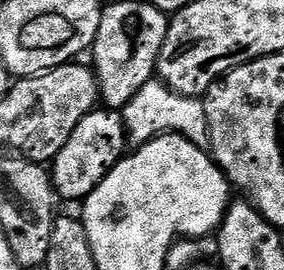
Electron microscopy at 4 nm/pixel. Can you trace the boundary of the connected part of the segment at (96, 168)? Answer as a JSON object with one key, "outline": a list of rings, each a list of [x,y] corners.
{"outline":[[[96,107],[91,110],[73,135],[69,135],[69,143],[57,151],[54,161],[50,162],[49,172],[56,194],[67,201],[82,202],[99,186],[101,179],[113,171],[117,162],[123,160],[128,152],[127,128],[123,125],[122,112],[112,111],[106,107]]]}

